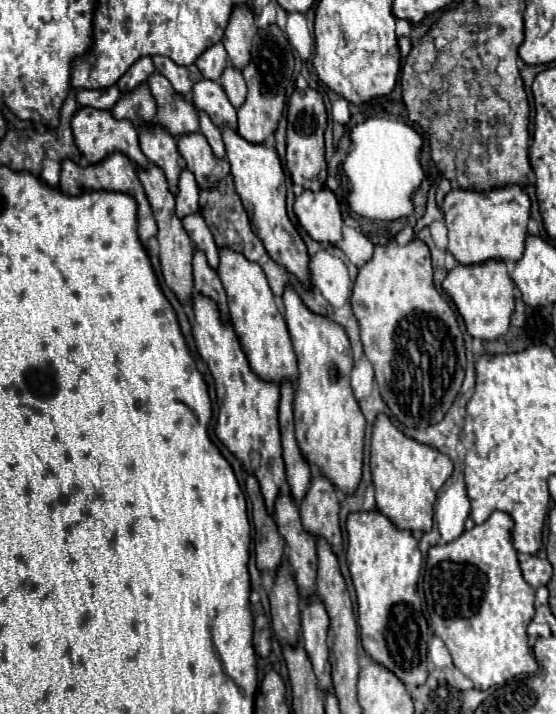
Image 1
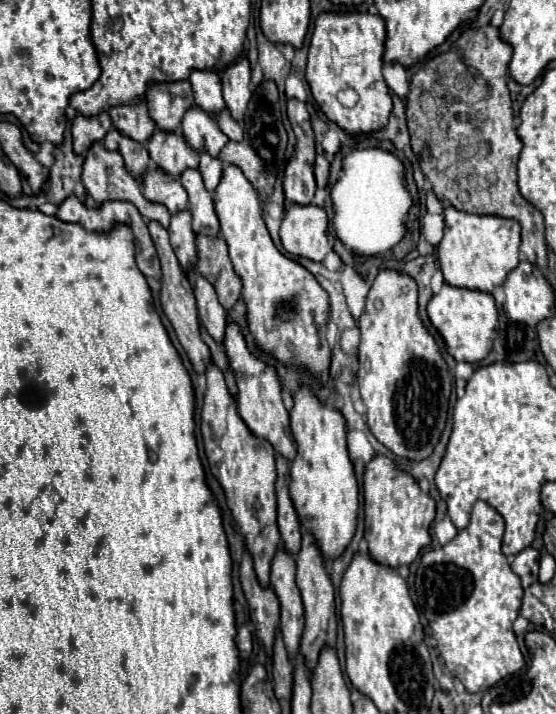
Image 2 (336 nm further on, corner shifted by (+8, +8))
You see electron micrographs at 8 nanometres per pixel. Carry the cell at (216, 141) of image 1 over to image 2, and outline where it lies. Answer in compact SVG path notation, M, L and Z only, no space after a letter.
M206 151L204 153L200 153L200 175L202 175L202 179L204 179L204 187L206 187L206 191L210 191L210 193L214 193L214 189L218 187L218 183L220 183L220 179L222 179L222 169L224 169L224 165L220 163L220 159L212 159Z

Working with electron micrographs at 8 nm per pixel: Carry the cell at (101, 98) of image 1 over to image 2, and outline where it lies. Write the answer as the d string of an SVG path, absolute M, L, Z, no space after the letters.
M100 113L92 119L84 119L82 115L76 115L72 123L72 137L74 137L74 151L76 155L86 153L92 143L102 141L104 135L112 129L112 121L108 113Z

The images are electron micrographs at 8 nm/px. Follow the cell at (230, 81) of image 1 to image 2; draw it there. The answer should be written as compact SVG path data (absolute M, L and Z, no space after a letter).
M228 109L222 111L216 121L218 121L218 127L222 129L222 133L224 133L230 141L242 141L242 127L228 115Z

